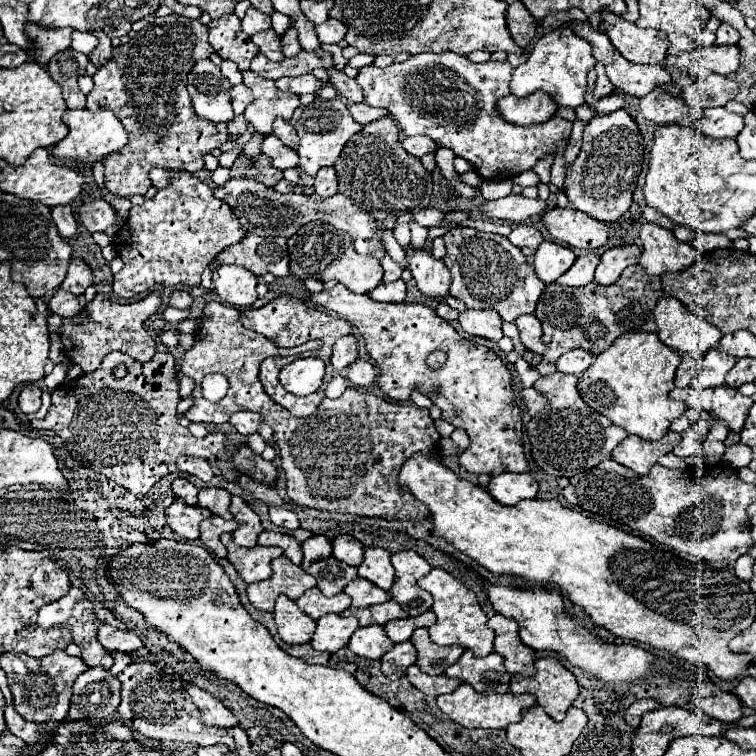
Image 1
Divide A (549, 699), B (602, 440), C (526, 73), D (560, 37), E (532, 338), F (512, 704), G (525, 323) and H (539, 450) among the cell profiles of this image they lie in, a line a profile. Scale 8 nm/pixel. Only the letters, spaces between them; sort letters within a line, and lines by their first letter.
A
B H
C D
E G
F

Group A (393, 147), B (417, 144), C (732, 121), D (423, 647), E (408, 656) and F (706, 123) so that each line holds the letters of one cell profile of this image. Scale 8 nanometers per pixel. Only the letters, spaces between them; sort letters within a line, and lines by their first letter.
A
B
C F
D
E

